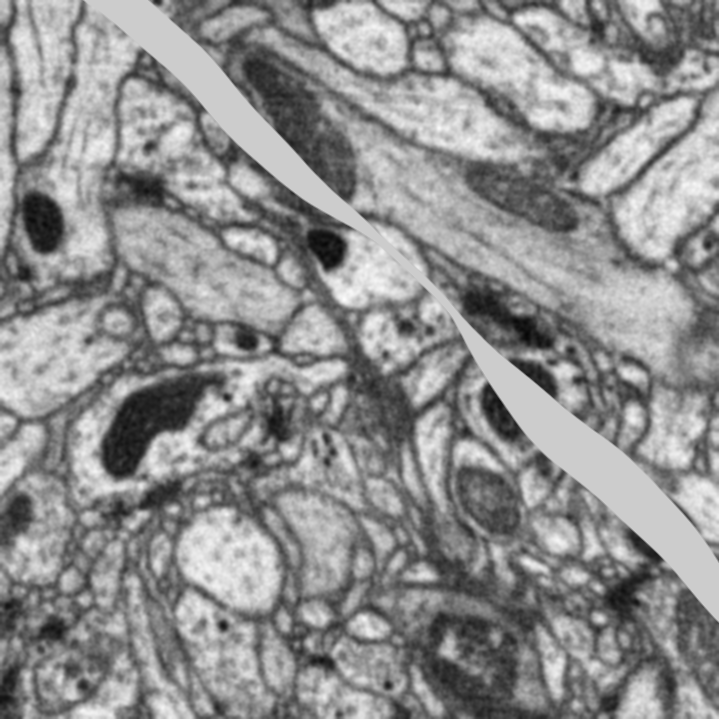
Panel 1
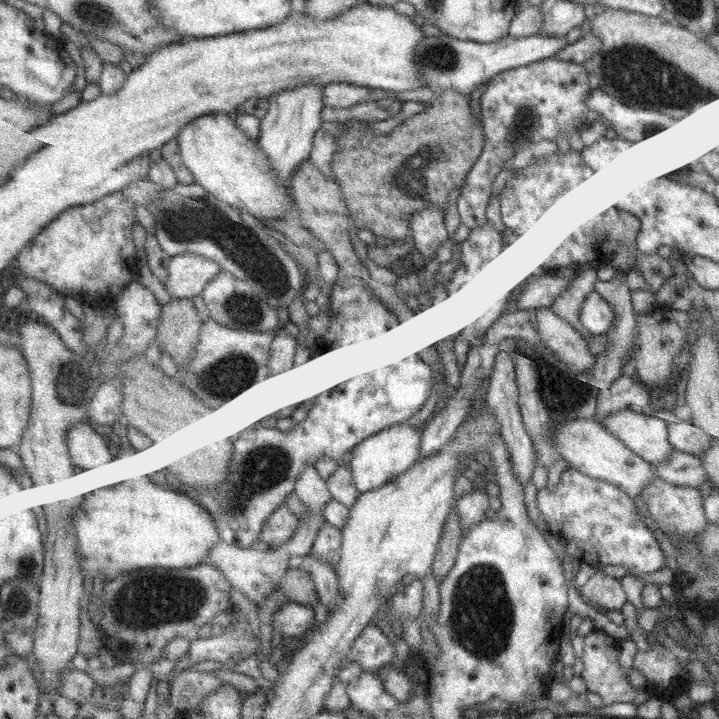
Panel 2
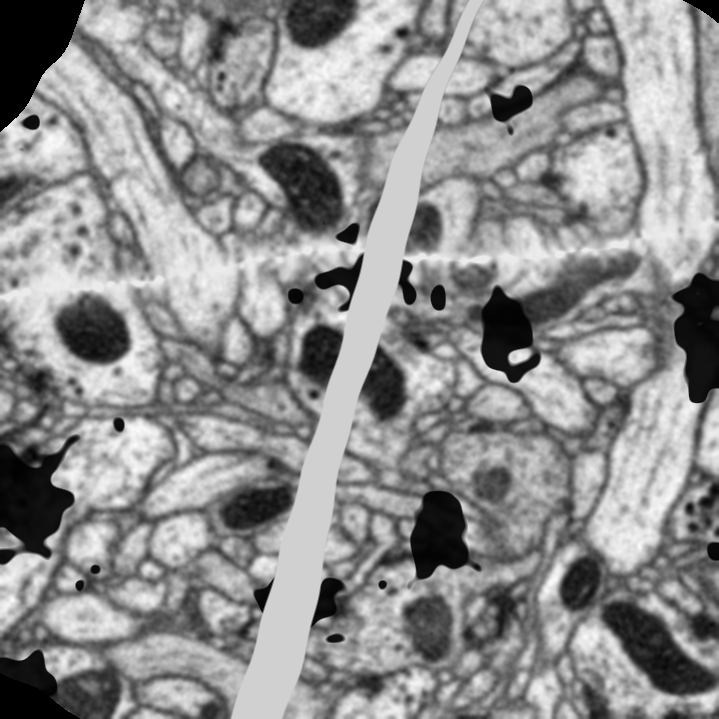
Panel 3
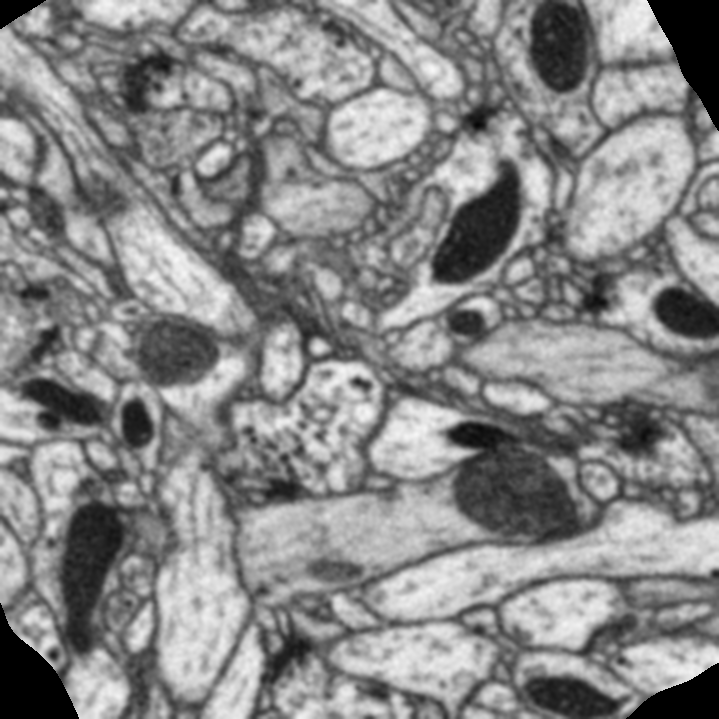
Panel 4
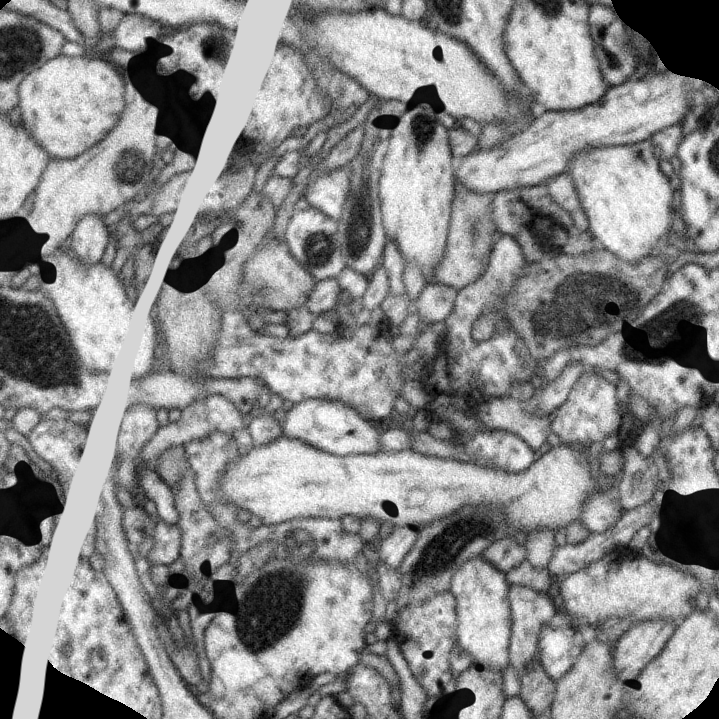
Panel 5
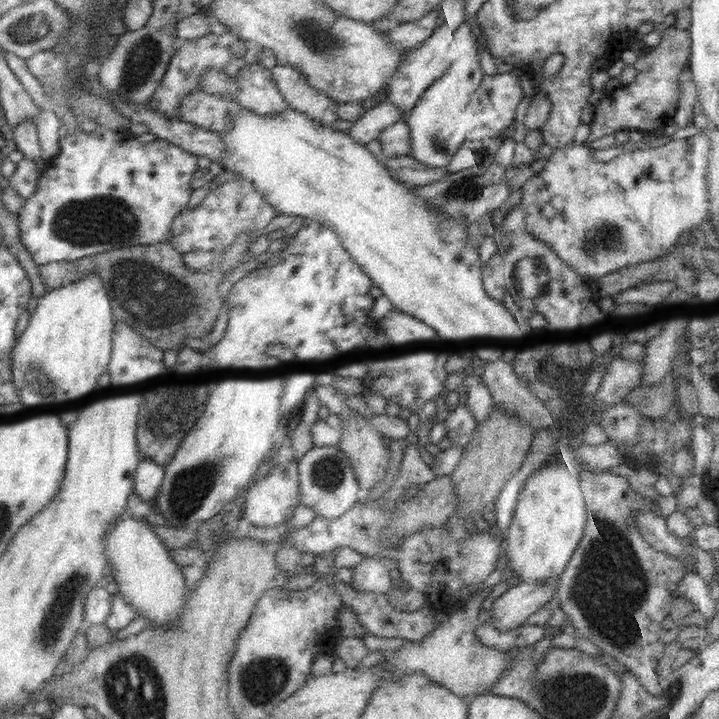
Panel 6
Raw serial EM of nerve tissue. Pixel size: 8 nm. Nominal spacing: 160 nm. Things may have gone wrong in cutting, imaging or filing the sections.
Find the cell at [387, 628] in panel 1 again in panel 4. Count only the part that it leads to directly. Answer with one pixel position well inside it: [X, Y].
[215, 160]

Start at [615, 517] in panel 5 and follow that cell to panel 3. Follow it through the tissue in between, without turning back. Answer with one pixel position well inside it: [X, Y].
[268, 569]

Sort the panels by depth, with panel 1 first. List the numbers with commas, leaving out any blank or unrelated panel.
1, 4, 6, 5, 2, 3

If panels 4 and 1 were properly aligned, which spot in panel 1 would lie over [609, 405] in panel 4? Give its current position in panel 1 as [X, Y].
[167, 201]

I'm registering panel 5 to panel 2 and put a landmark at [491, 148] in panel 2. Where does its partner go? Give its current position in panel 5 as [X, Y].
[616, 335]

